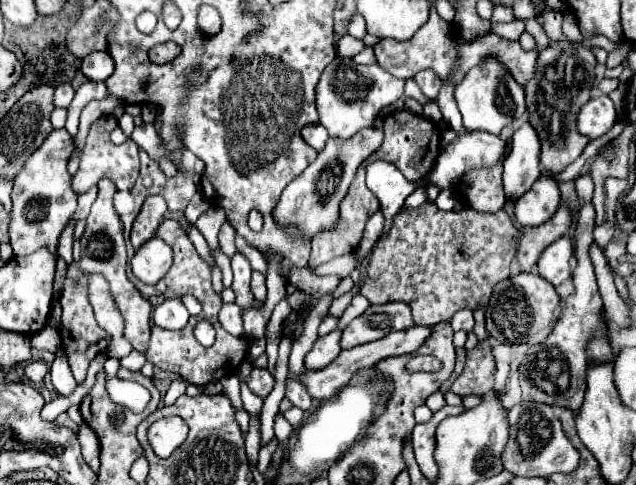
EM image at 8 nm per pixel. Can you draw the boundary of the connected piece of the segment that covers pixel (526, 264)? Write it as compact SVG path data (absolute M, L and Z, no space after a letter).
M559 206L559 210L555 212L555 216L551 220L547 220L545 224L537 226L537 228L527 228L523 238L521 238L521 244L519 244L519 250L517 250L517 262L519 262L519 268L523 272L531 272L535 262L539 260L541 252L551 244L555 242L557 238L561 238L563 234L567 234L571 228L571 212L567 210L567 206Z

